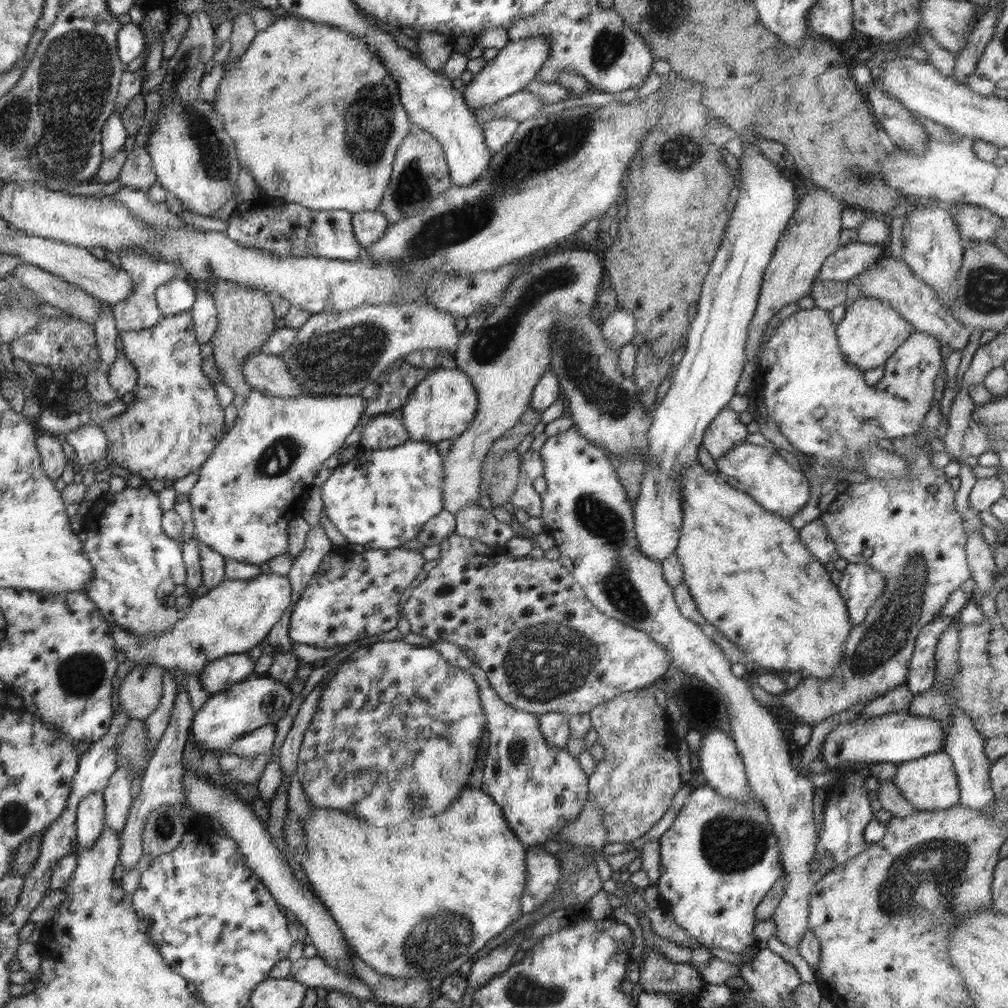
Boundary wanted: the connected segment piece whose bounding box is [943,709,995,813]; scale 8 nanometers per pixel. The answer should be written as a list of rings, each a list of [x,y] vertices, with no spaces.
[[[960,709],[952,716],[951,722],[952,728],[950,728],[948,737],[946,737],[943,752],[946,752],[950,756],[954,770],[956,771],[958,790],[960,790],[960,803],[970,809],[982,811],[983,813],[991,813],[993,811],[995,794],[991,788],[989,778],[990,760],[984,754],[986,739],[974,730],[972,719],[962,714],[962,710]]]

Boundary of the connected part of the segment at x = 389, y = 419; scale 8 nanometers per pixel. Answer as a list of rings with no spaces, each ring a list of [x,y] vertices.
[[[390,414],[377,415],[370,419],[362,431],[361,449],[385,449],[400,446],[408,440],[408,431],[401,420]]]

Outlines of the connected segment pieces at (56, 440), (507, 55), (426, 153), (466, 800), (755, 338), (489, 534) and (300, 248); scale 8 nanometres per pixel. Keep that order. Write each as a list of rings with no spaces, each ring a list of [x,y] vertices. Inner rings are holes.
[[[41,435],[36,439],[36,446],[39,446],[39,453],[47,474],[56,480],[62,477],[69,457],[63,438]]]
[[[532,37],[524,41],[510,41],[504,48],[499,49],[498,54],[488,62],[478,73],[474,73],[472,80],[465,84],[462,93],[470,110],[477,108],[490,108],[507,96],[524,90],[526,85],[535,80],[538,69],[548,58],[550,41],[546,37]]]
[[[414,126],[406,140],[399,146],[395,156],[394,172],[379,210],[388,222],[398,222],[419,216],[435,198],[453,185],[449,175],[449,166],[439,139],[427,130]]]
[[[464,788],[456,798],[456,802],[444,814],[432,816],[432,824],[430,824],[430,816],[406,818],[398,826],[390,828],[392,834],[380,834],[380,830],[376,832],[374,826],[360,822],[358,818],[354,818],[350,814],[342,814],[336,809],[330,810],[315,805],[313,805],[310,819],[301,820],[301,822],[303,822],[305,830],[305,845],[302,849],[302,857],[298,855],[294,859],[303,868],[306,878],[310,881],[312,888],[316,890],[316,894],[319,894],[324,906],[327,906],[328,910],[331,911],[332,918],[342,927],[346,941],[354,949],[354,954],[374,967],[374,970],[380,974],[392,976],[392,978],[422,977],[430,982],[432,978],[446,977],[456,973],[464,962],[471,962],[470,958],[474,954],[482,950],[492,938],[502,934],[512,922],[516,922],[522,915],[521,895],[524,892],[525,878],[527,877],[527,868],[524,864],[527,848],[504,818],[501,806],[497,805],[481,789]]]
[[[813,184],[806,191],[805,197],[798,200],[797,206],[776,245],[771,262],[764,270],[763,284],[758,295],[758,307],[750,323],[745,346],[748,360],[753,356],[756,358],[756,350],[762,341],[763,331],[769,320],[784,306],[796,303],[800,298],[811,296],[812,285],[818,279],[824,262],[842,246],[840,234],[844,228],[841,214],[847,206],[839,197]]]
[[[480,504],[466,506],[456,512],[454,533],[492,547],[504,545],[515,536],[512,525],[496,520],[493,514]]]
[[[259,195],[246,203],[240,203],[228,217],[228,228],[224,233],[230,239],[235,239],[240,246],[254,248],[254,250],[266,250],[272,256],[278,257],[322,257],[328,260],[342,260],[344,262],[356,262],[364,254],[354,231],[354,214],[348,210],[310,210],[300,204],[286,202],[280,198]]]

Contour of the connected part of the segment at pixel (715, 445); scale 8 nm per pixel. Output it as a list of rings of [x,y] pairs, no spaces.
[[[730,407],[723,408],[721,413],[712,420],[712,422],[707,426],[706,432],[703,436],[702,445],[708,450],[708,452],[715,458],[724,456],[731,448],[734,448],[740,442],[746,441],[746,425],[744,425],[740,419],[738,419],[739,414],[736,413]]]

